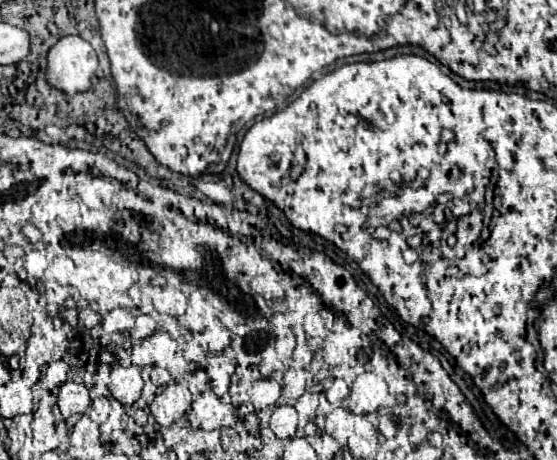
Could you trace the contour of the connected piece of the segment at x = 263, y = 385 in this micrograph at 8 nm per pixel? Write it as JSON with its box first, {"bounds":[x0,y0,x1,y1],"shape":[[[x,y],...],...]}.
{"bounds":[250,378,282,408],"shape":[[[260,378],[253,382],[250,397],[256,408],[264,408],[265,403],[278,406],[282,387],[272,378]]]}

